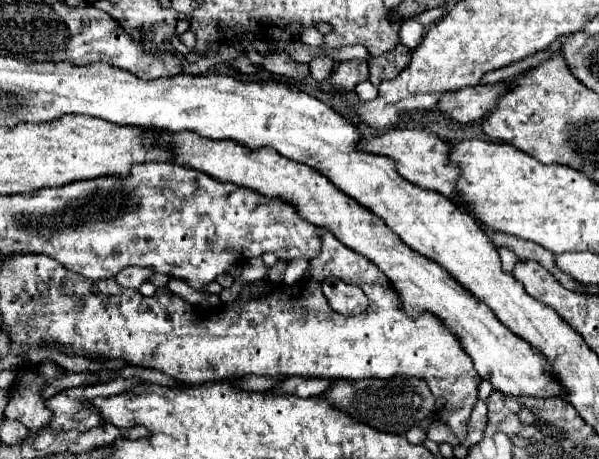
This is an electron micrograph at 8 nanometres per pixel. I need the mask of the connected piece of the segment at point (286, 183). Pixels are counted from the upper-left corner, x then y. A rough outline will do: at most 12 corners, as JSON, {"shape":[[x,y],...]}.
{"shape":[[170,134],[186,166],[284,198],[450,324],[506,396],[568,396],[546,358],[318,170]]}

